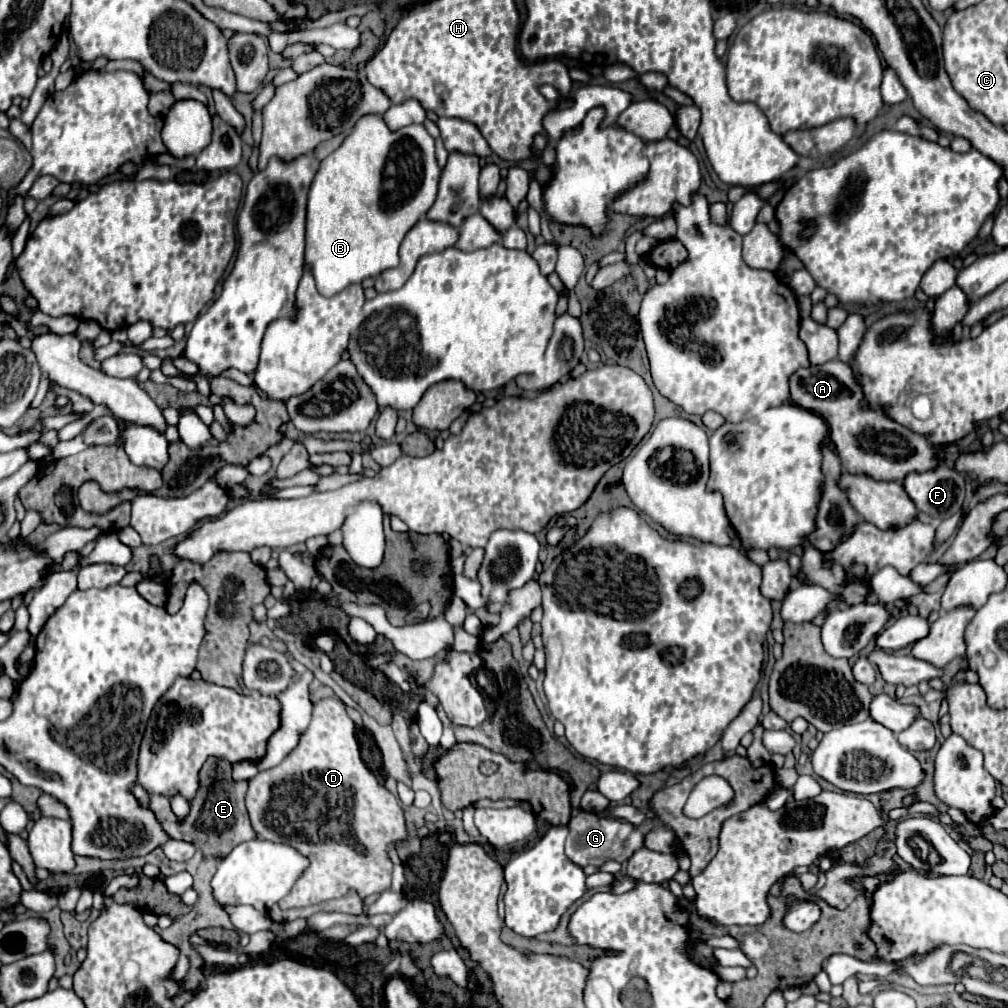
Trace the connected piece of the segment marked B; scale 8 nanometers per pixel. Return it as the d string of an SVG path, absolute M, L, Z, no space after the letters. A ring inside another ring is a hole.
M364 116L362 120L358 120L358 124L354 126L354 130L348 134L348 138L342 142L342 146L332 152L328 158L324 158L320 162L320 170L314 176L314 182L310 186L308 192L308 222L306 222L306 264L310 266L310 272L316 280L316 288L322 296L336 296L338 292L342 292L344 288L348 288L350 284L360 284L364 278L376 278L378 274L382 274L384 270L396 268L398 266L398 248L406 236L406 232L430 210L430 204L434 204L436 200L436 192L438 192L438 180L440 180L440 166L436 162L434 156L434 138L426 132L424 126L420 124L412 124L406 126L398 132L390 132L386 128L386 124L382 124L382 116Z

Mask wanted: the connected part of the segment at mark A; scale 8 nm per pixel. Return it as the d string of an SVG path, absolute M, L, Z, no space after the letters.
M840 360L814 368L800 368L790 378L790 392L794 404L826 420L842 468L850 474L866 474L874 480L902 482L910 472L928 472L942 464L942 458L936 456L936 450L946 448L946 444L936 446L926 436L916 434L888 418L884 410L870 408L852 368Z

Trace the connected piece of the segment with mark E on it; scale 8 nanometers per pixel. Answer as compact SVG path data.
M208 760L202 768L202 788L198 790L194 804L190 804L192 810L184 822L178 822L178 818L170 810L170 802L164 796L150 796L148 810L154 812L162 830L170 838L194 844L204 858L222 860L238 844L256 838L256 832L250 824L250 818L244 806L246 788L248 788L248 782L232 780L232 764L226 764L224 760Z

